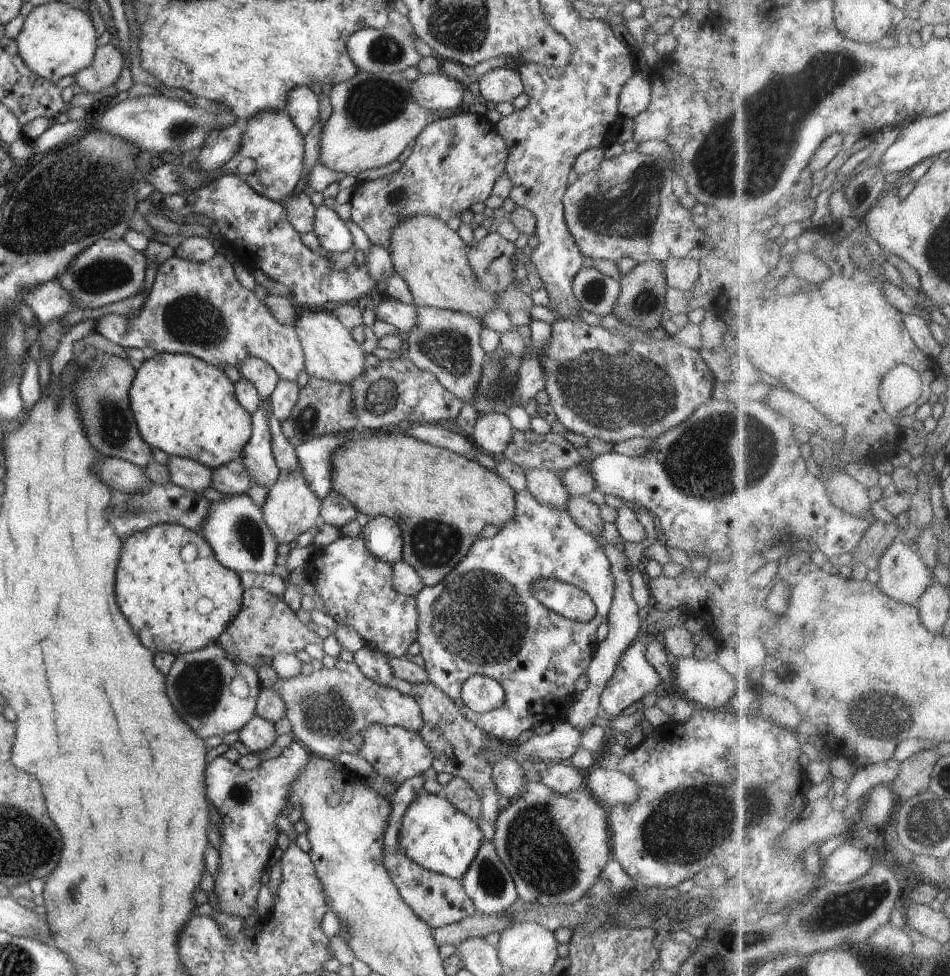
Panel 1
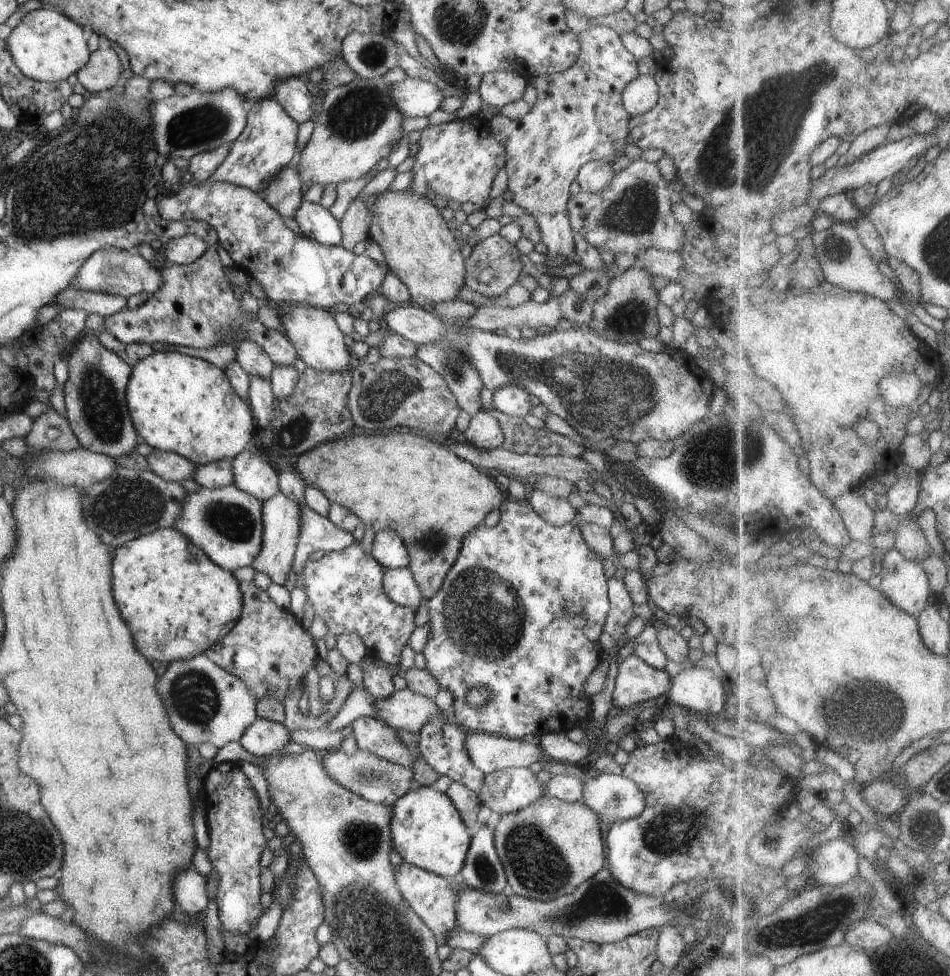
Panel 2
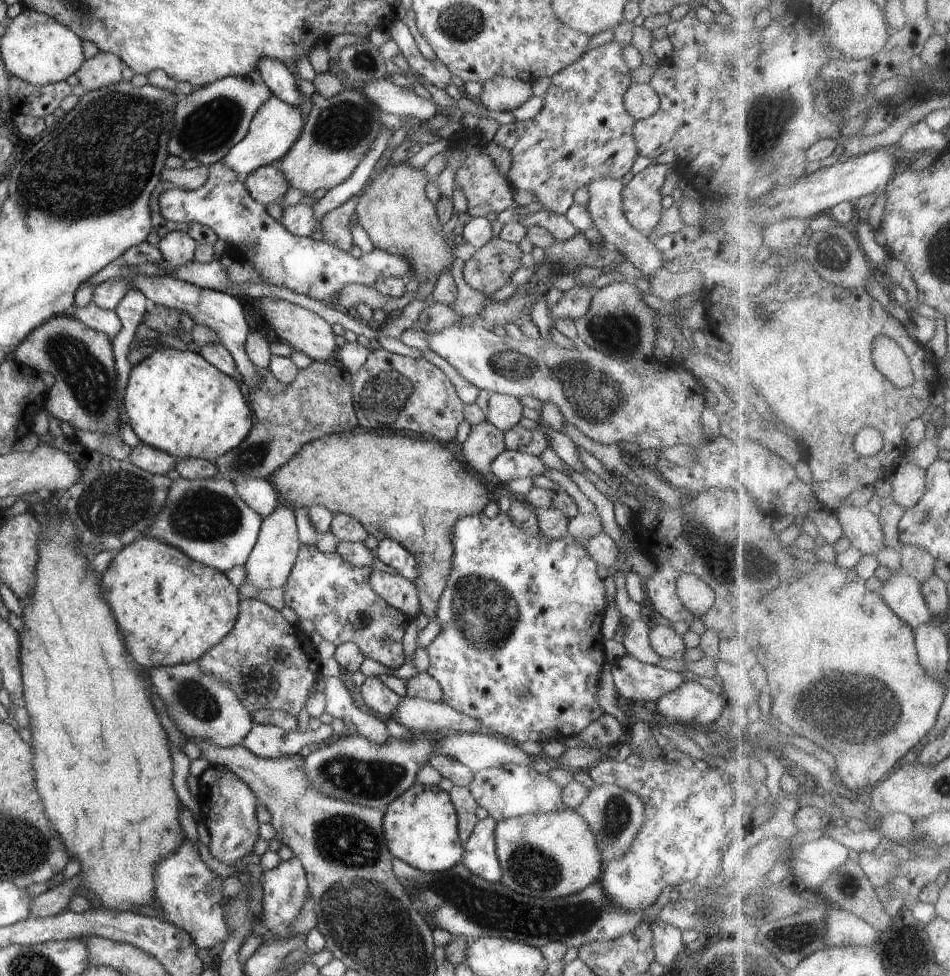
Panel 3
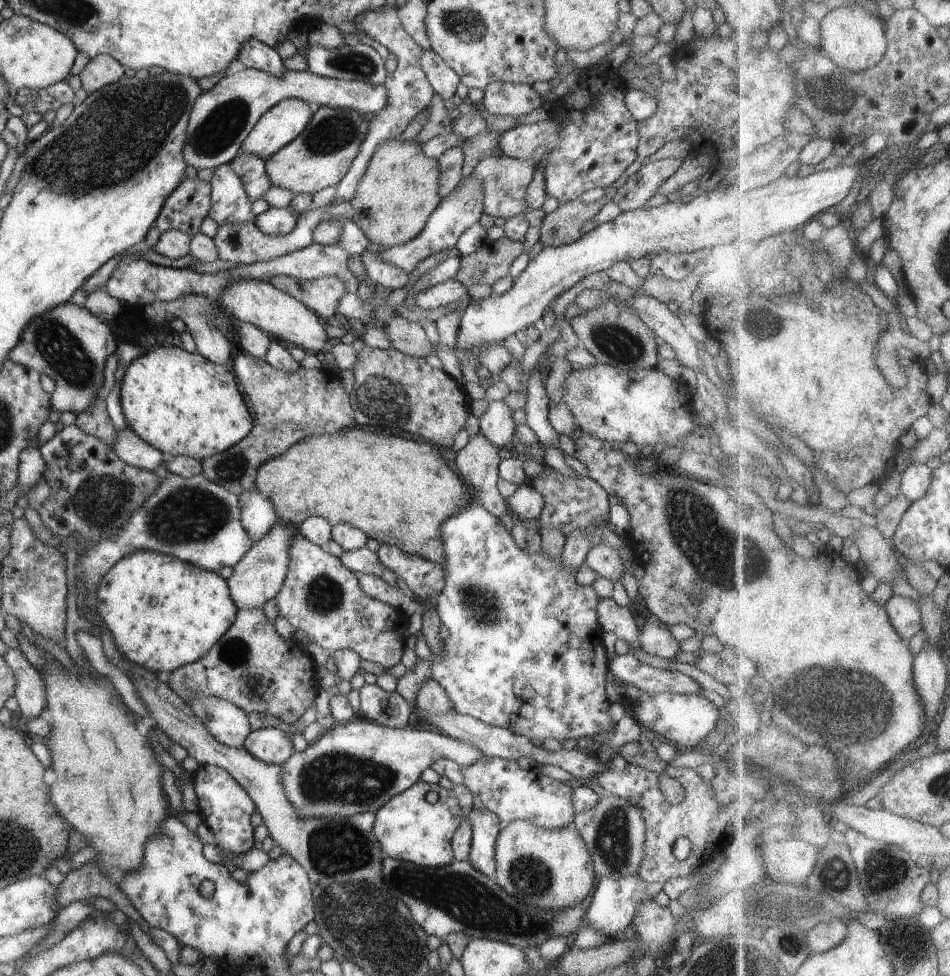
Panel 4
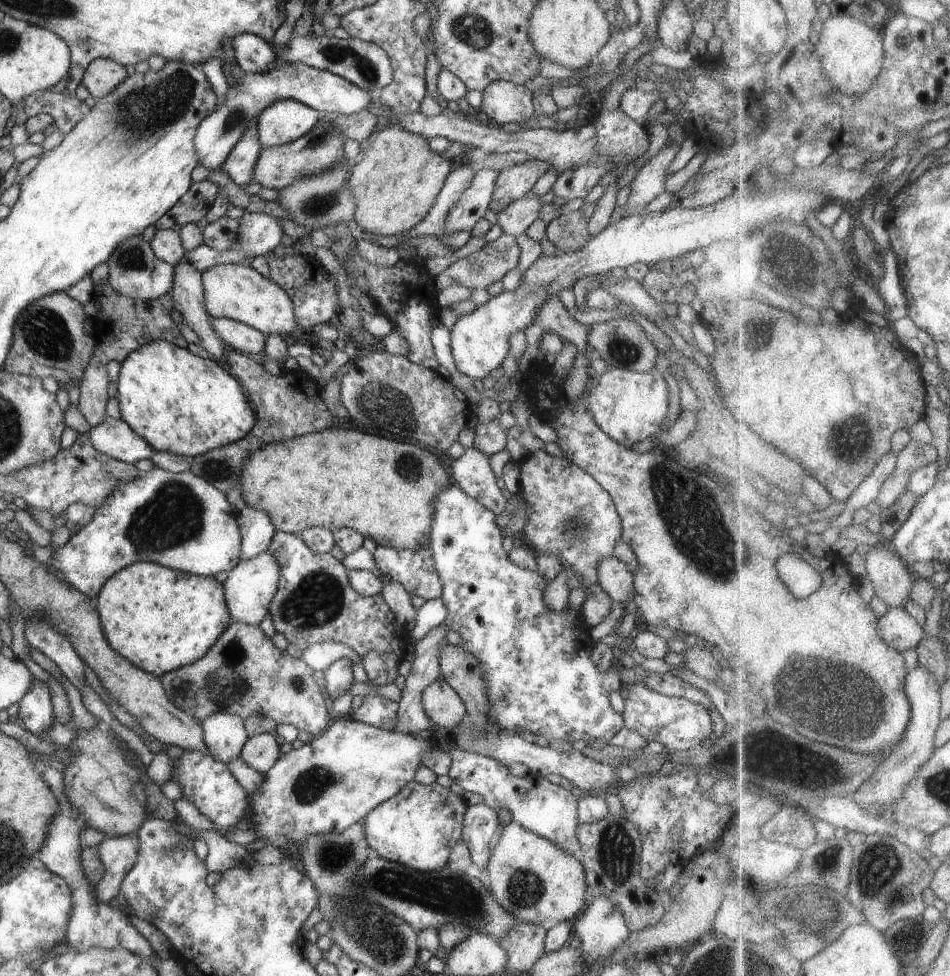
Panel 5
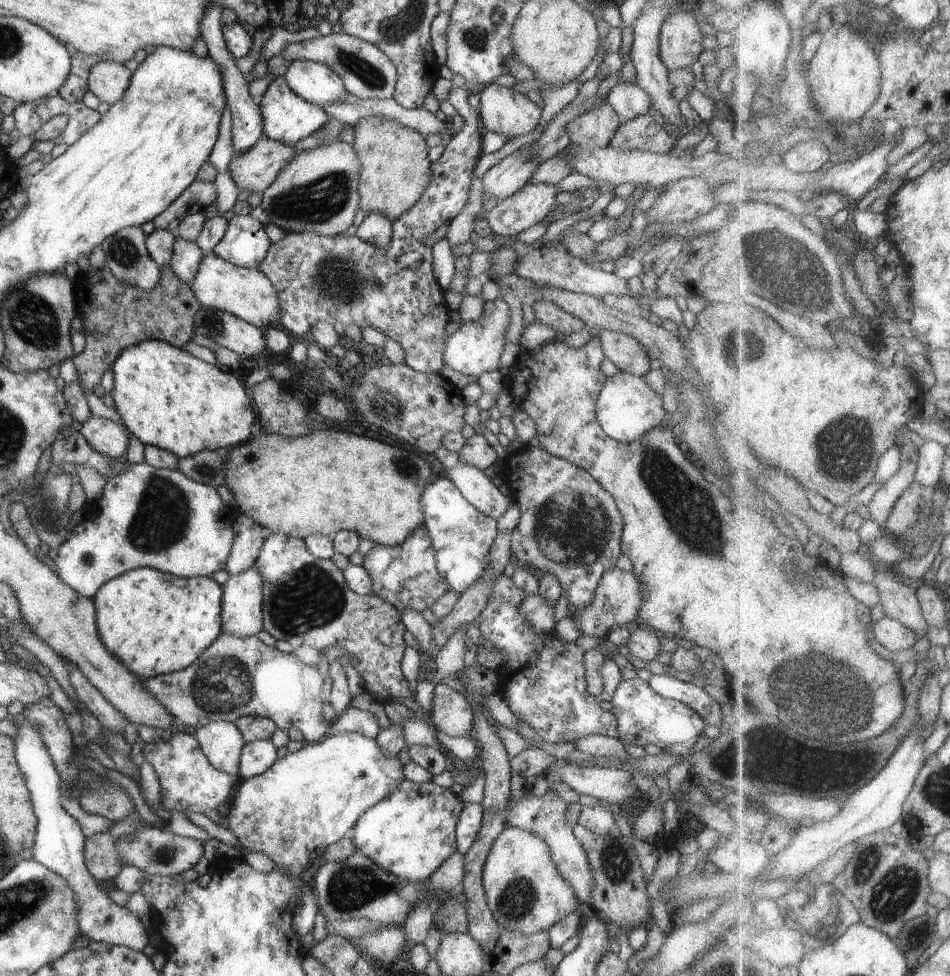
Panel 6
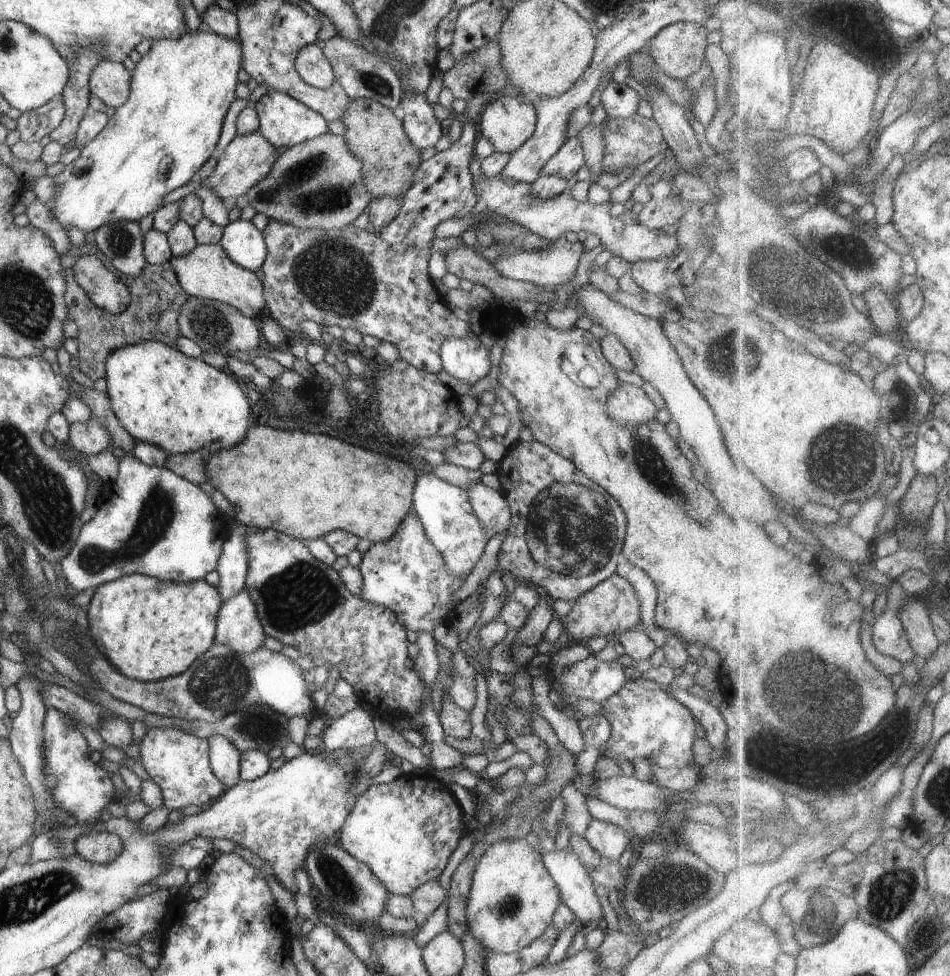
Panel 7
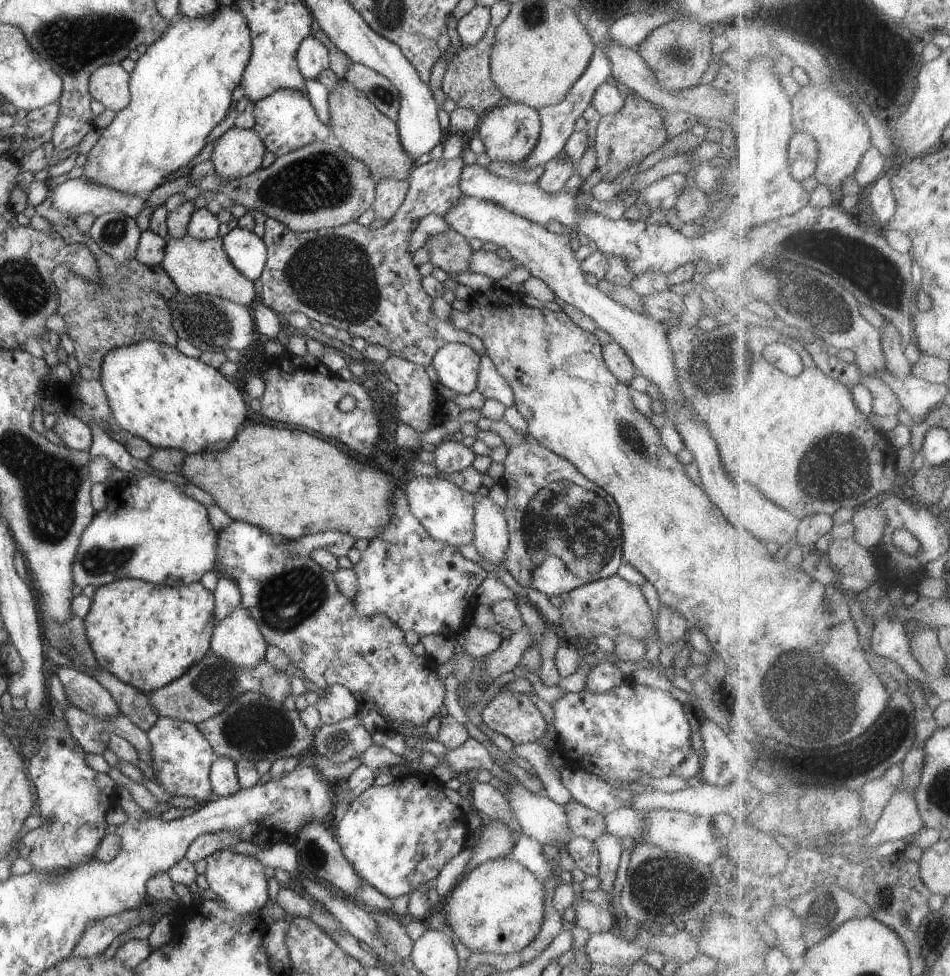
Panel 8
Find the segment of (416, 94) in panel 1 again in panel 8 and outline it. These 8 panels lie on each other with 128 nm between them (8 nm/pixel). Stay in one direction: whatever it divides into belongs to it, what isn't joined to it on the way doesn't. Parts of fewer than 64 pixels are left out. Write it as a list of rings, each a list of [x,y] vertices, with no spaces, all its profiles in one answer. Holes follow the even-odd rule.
[[[312,34],[308,35],[299,42],[296,64],[305,79],[315,79],[322,70],[329,68],[326,46]]]

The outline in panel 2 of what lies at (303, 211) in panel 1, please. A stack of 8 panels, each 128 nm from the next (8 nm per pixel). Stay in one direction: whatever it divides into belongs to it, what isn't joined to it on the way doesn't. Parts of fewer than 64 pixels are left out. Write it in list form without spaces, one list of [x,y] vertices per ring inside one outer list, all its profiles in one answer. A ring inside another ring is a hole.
[[[293,165],[280,170],[274,182],[270,182],[259,196],[280,213],[283,218],[296,216],[296,210],[304,202],[302,178]]]

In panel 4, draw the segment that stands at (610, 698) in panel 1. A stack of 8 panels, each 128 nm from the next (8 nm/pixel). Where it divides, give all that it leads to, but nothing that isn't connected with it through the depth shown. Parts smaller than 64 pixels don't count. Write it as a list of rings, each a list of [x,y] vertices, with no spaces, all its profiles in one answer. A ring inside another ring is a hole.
[[[632,653],[616,655],[609,664],[615,680],[636,686],[640,691],[655,695],[676,693],[679,695],[700,695],[702,688],[687,675],[671,669],[657,669],[640,663]]]

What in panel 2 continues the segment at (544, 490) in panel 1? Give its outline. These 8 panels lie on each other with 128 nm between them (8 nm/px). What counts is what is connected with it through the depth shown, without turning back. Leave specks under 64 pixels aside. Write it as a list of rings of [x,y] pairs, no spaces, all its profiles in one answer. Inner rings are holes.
[[[532,486],[528,489],[527,502],[540,518],[544,518],[552,526],[564,526],[568,522],[573,522],[578,514],[578,510],[572,507],[568,500],[548,496]]]

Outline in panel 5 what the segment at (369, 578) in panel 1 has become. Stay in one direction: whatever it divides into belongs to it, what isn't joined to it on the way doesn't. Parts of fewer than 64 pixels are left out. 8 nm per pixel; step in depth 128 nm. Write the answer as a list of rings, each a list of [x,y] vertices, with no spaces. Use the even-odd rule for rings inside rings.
[[[276,531],[267,551],[274,556],[280,567],[280,580],[268,610],[276,633],[282,634],[287,642],[300,646],[302,650],[314,643],[332,641],[344,643],[361,658],[368,682],[372,685],[386,685],[396,682],[398,665],[404,653],[412,646],[410,632],[395,620],[393,610],[386,604],[384,596],[377,594],[365,597],[358,594],[349,583],[349,570],[330,553],[315,553],[296,534]]]

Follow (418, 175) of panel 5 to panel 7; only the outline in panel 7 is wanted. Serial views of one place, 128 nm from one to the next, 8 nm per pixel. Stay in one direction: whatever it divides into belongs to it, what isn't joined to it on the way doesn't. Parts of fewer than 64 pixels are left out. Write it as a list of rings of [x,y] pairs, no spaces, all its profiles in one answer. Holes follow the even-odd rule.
[[[367,98],[350,99],[349,107],[339,118],[345,126],[348,150],[362,161],[362,176],[374,197],[402,198],[413,185],[413,176],[422,162],[421,152],[408,140],[400,114]]]

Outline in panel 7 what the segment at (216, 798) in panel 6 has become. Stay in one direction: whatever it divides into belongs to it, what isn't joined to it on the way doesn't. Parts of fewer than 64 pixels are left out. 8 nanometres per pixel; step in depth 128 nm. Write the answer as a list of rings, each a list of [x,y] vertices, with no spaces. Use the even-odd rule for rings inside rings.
[[[150,727],[138,744],[140,760],[151,780],[161,788],[163,804],[171,811],[192,804],[206,808],[226,790],[212,772],[206,739],[176,727]]]

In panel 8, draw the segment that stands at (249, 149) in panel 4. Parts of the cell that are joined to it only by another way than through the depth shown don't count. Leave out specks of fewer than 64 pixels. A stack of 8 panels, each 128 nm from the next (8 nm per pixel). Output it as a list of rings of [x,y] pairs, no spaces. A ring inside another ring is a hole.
[[[280,89],[256,101],[250,106],[255,116],[254,129],[265,149],[277,157],[288,154],[314,141],[326,141],[332,134],[331,128],[322,123],[308,95],[302,89]]]

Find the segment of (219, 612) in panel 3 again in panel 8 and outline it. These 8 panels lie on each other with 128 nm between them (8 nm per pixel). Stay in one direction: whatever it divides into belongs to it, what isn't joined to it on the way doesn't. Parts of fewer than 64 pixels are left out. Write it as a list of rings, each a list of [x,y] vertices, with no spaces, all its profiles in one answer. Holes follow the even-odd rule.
[[[120,579],[95,590],[91,607],[83,618],[86,638],[99,666],[124,684],[150,694],[180,678],[209,652],[214,632],[215,596],[202,583],[160,586],[138,579]]]

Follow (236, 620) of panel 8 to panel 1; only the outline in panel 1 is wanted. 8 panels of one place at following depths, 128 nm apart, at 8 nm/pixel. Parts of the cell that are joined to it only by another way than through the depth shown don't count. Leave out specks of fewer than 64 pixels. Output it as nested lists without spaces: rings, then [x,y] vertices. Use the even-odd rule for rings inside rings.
[[[298,466],[294,472],[279,472],[278,479],[268,491],[261,512],[278,545],[290,544],[297,540],[300,534],[318,524],[321,520],[321,504],[322,500],[319,500],[316,492],[312,491],[312,484],[304,480],[302,468]]]

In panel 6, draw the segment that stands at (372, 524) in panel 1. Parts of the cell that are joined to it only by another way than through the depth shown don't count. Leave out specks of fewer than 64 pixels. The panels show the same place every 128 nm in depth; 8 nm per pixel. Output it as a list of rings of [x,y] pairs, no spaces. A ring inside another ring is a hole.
[[[423,526],[412,531],[404,542],[396,546],[376,544],[364,555],[361,565],[370,575],[372,594],[388,601],[400,613],[412,609],[421,614],[424,608],[431,608],[449,591],[448,582],[437,569],[435,548]]]

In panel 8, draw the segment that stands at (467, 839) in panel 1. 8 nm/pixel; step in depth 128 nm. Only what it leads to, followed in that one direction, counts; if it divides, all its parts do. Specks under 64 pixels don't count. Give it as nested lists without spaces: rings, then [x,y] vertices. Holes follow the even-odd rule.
[[[410,772],[404,776],[396,777],[391,784],[385,786],[372,785],[370,788],[367,788],[349,804],[349,807],[344,814],[342,814],[340,820],[333,825],[333,836],[338,841],[344,858],[352,865],[352,868],[359,873],[366,883],[391,899],[404,896],[404,894],[408,894],[408,892],[412,893],[412,890],[415,890],[419,884],[434,880],[434,878],[437,878],[440,874],[442,868],[444,868],[452,858],[458,856],[458,854],[464,850],[468,835],[470,834],[468,826],[466,826],[466,813],[447,797],[446,792],[447,789],[444,788],[444,784],[441,781],[432,773],[424,772]]]

